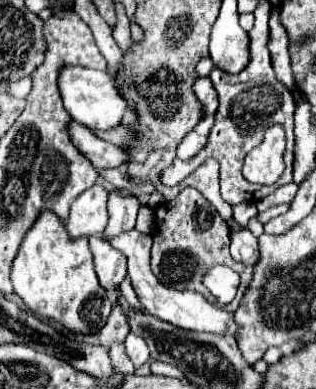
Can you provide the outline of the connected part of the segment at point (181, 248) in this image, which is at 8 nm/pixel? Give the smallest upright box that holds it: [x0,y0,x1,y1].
[151,187,253,313]

